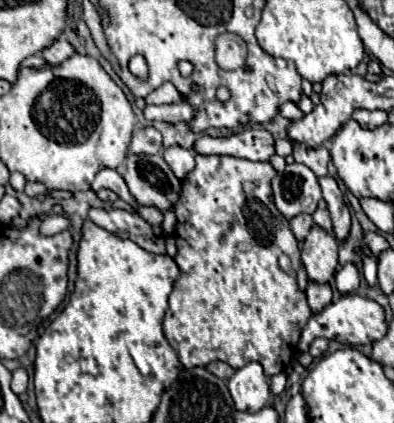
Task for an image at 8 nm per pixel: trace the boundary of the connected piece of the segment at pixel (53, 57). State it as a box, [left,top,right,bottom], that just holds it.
[40,36,74,64]

